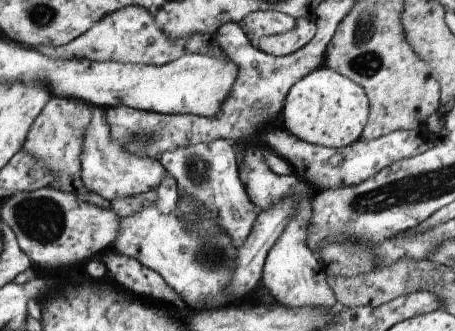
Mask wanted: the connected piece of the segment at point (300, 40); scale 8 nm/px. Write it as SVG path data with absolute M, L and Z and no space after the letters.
M298 17L295 27L288 32L260 37L254 44L265 53L283 57L306 46L316 34L313 17Z

